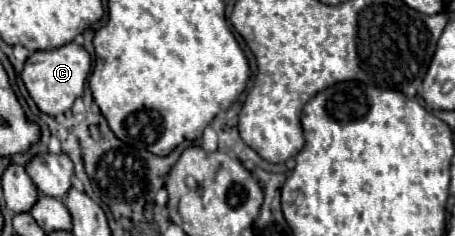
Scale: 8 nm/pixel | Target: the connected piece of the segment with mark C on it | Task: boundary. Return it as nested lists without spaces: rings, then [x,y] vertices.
[[[71,41],[71,43],[67,43],[63,47],[57,47],[57,49],[35,51],[25,61],[21,79],[23,79],[31,99],[35,101],[35,105],[43,113],[55,117],[59,113],[69,111],[73,101],[83,95],[83,87],[85,87],[85,79],[87,79],[89,71],[91,71],[91,57],[89,57],[89,53],[81,45]]]

